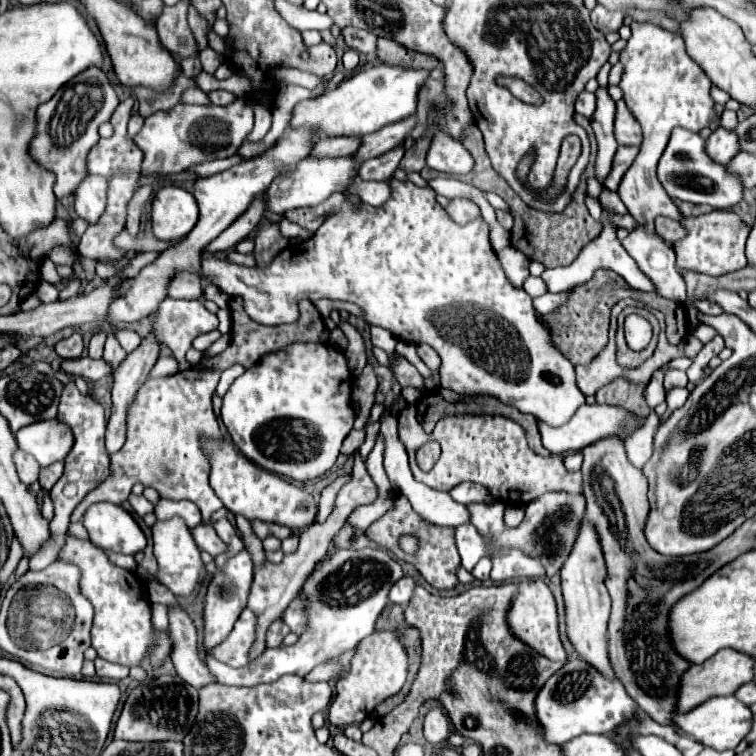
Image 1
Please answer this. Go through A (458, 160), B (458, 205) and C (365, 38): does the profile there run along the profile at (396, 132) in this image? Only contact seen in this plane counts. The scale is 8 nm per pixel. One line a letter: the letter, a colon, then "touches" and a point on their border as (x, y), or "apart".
A: apart
B: apart
C: apart

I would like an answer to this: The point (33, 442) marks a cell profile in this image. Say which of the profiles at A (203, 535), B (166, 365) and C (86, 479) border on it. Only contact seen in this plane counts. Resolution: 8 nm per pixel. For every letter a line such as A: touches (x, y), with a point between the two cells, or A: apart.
A: apart
B: apart
C: touches (72, 435)

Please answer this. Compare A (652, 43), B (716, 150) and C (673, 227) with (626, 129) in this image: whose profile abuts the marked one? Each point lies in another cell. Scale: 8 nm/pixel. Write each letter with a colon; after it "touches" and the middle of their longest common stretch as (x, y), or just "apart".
A: touches (635, 120)
B: apart
C: apart

